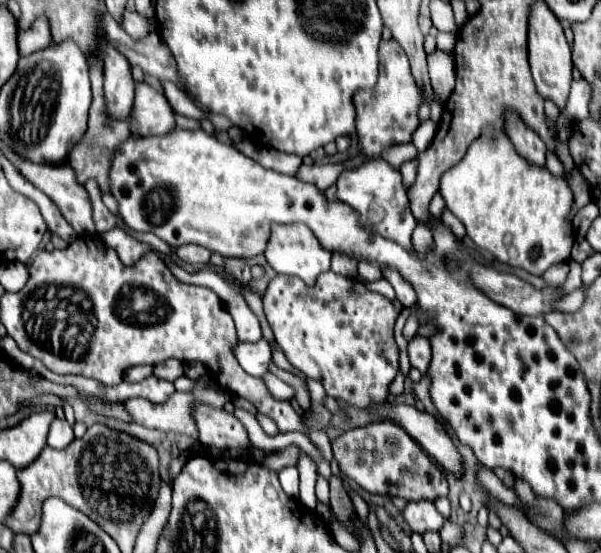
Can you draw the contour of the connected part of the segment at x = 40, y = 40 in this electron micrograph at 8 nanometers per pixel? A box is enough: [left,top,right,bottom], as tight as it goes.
[17,17,51,55]

